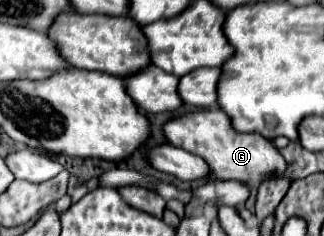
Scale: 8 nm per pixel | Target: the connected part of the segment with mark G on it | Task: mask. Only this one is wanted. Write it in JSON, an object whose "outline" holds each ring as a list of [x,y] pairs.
{"outline":[[[219,107],[203,109],[203,111],[195,111],[195,113],[187,113],[177,119],[171,119],[165,125],[165,135],[171,145],[185,147],[187,151],[203,157],[211,165],[213,179],[221,179],[221,181],[235,179],[235,181],[257,185],[263,179],[283,175],[287,169],[287,161],[279,153],[279,149],[273,145],[273,141],[257,133],[235,131],[229,115],[225,115],[225,111],[219,111]]]}

